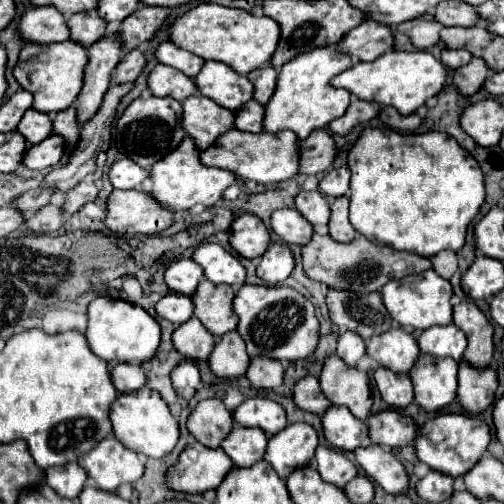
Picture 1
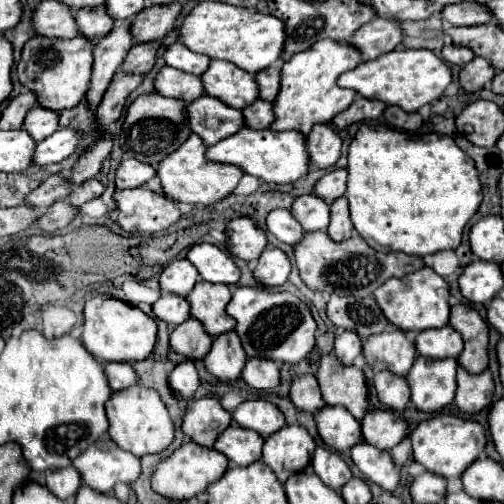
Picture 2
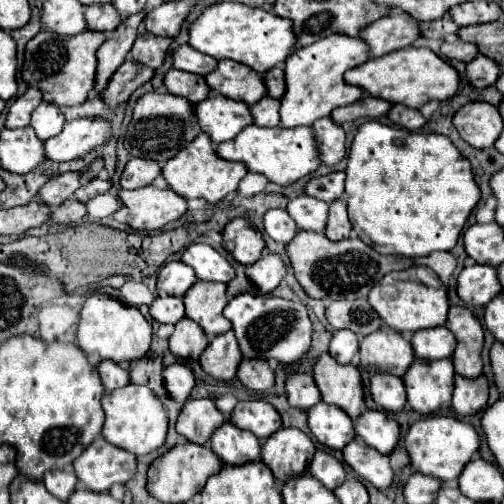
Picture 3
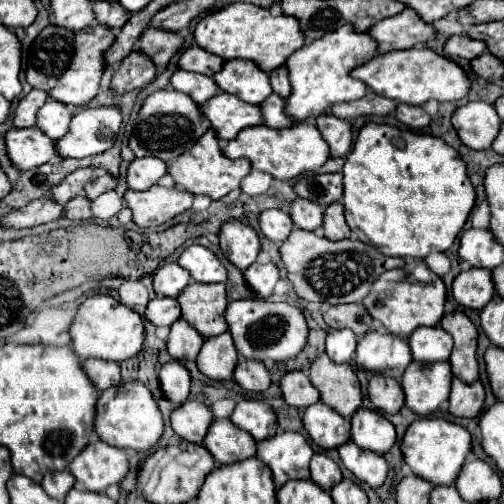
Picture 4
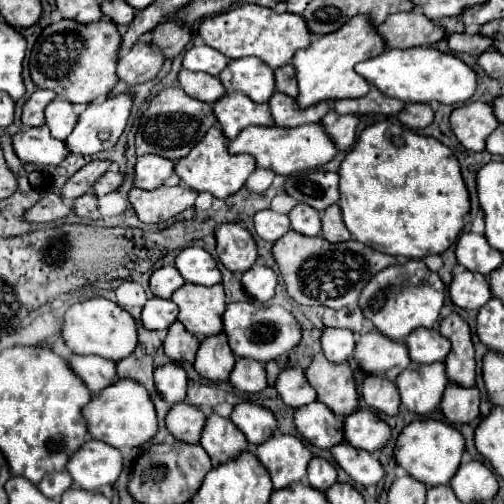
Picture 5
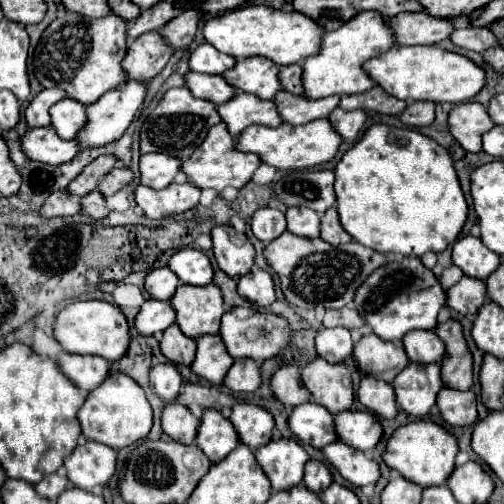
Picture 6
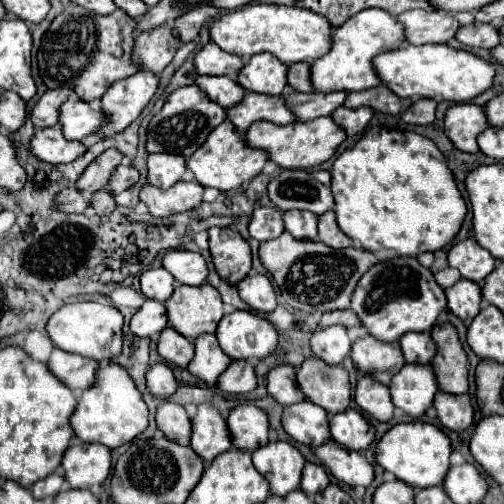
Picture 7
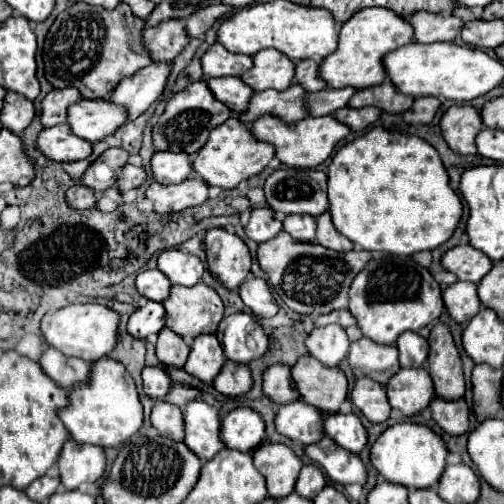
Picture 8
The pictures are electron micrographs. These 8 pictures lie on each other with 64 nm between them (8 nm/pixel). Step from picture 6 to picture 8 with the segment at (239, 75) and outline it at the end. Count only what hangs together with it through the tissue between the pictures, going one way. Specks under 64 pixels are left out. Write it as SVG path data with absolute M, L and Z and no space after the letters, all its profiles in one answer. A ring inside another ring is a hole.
M268 48L260 50L258 54L252 56L254 66L244 72L240 78L244 84L248 84L252 90L268 90L274 88L278 92L286 90L292 84L292 60L286 56L280 56L280 52Z

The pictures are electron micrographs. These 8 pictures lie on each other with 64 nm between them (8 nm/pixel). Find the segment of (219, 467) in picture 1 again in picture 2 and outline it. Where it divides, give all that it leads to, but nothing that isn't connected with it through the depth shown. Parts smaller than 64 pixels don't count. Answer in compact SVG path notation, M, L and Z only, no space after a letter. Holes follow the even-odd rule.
M186 442L170 458L166 458L164 462L158 464L158 468L152 476L152 488L166 498L184 500L184 498L202 494L208 488L208 484L220 480L226 470L228 470L228 458L224 458L220 452L198 446L196 442Z

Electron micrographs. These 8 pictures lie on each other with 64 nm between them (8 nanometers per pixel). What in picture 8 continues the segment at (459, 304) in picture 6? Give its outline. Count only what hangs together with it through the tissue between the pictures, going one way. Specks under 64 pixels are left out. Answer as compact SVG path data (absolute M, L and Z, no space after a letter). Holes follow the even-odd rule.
M454 282L444 290L444 304L448 308L448 314L456 322L466 322L474 318L480 310L480 298L478 298L478 286L472 282Z

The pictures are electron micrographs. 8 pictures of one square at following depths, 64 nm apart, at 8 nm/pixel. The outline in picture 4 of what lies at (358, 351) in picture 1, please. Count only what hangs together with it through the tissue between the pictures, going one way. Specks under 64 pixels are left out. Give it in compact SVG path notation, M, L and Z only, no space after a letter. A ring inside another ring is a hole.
M330 330L326 338L326 354L338 364L350 362L356 352L356 336L348 330Z

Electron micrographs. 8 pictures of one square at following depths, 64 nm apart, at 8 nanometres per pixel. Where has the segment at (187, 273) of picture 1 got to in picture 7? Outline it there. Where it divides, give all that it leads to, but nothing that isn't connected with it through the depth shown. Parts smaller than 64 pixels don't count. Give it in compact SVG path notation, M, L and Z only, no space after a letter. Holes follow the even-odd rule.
M152 268L140 276L142 292L158 302L166 302L174 292L174 276L166 268Z

